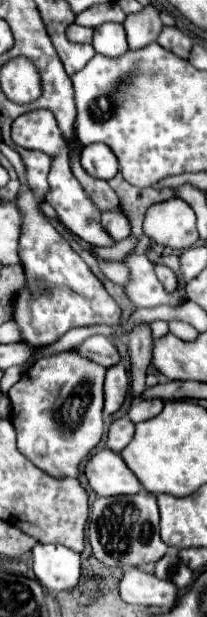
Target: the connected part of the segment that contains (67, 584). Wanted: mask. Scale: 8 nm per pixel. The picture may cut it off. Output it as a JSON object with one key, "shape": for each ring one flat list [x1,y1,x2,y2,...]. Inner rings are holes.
{"shape":[[37,544,33,548,33,572,47,592,57,594,71,590,79,582,79,554,59,544]]}

